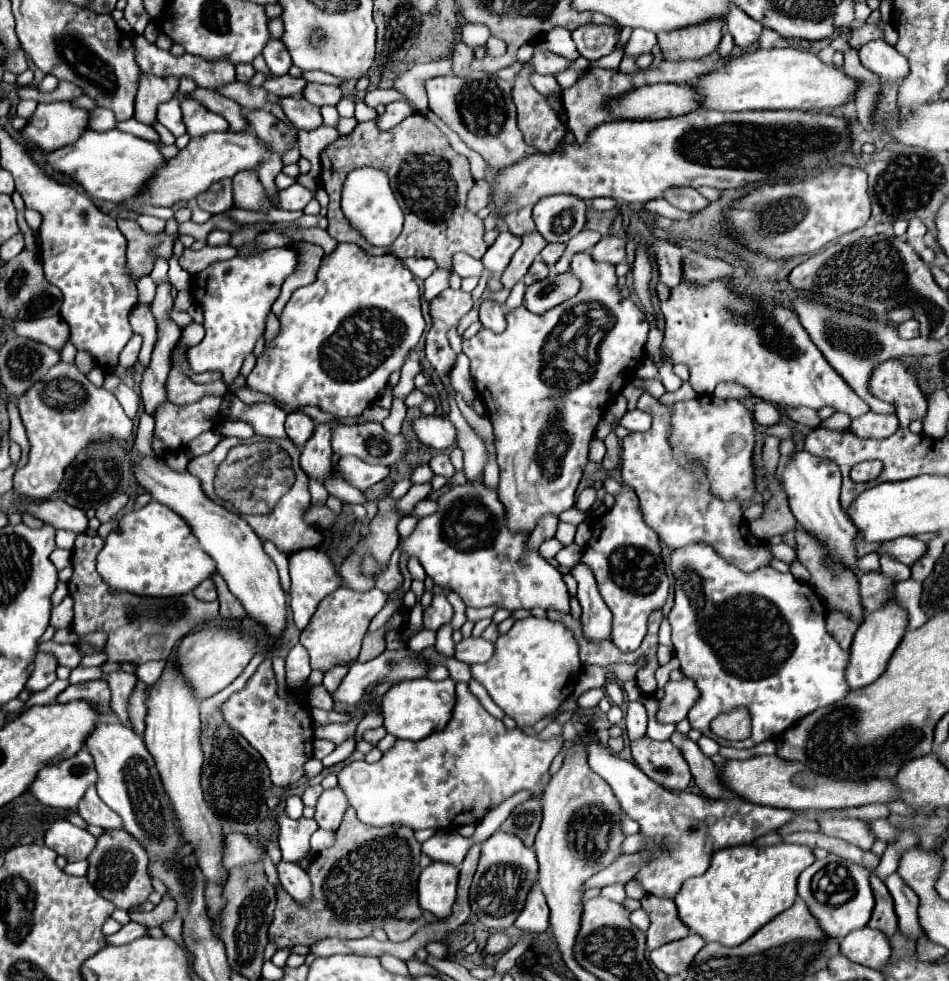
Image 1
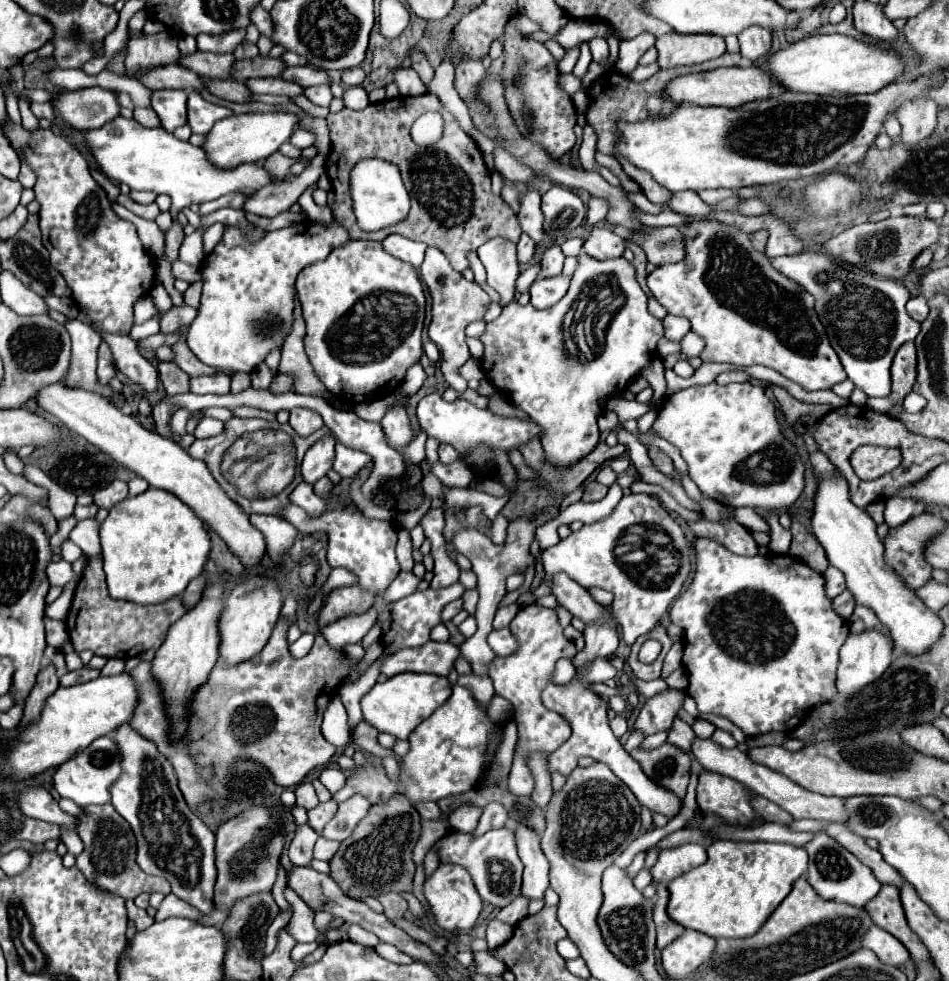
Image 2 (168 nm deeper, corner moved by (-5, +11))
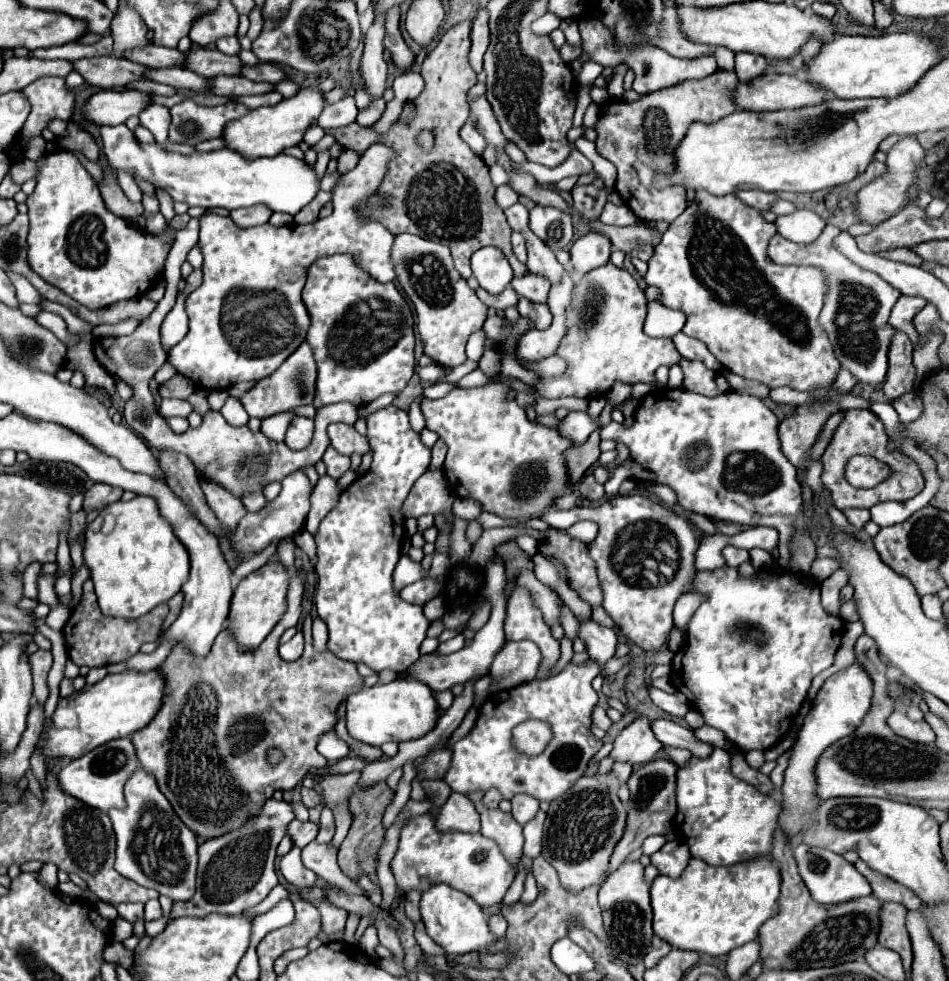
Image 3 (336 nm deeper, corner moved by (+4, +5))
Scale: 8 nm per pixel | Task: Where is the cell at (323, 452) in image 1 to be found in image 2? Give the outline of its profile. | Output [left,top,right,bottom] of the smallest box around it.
[301,437,335,483]

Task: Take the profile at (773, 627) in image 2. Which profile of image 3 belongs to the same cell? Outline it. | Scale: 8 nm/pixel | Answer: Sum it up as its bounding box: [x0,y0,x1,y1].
[670,567,842,751]

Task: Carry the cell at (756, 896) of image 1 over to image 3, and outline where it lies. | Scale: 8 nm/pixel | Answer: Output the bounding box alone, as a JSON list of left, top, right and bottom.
[652,859,780,955]

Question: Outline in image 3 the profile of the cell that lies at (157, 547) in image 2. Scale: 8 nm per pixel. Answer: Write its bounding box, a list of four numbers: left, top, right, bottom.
[84,495,188,619]

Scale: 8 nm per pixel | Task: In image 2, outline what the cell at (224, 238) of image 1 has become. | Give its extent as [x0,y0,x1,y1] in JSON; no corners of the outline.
[203,223,225,255]

